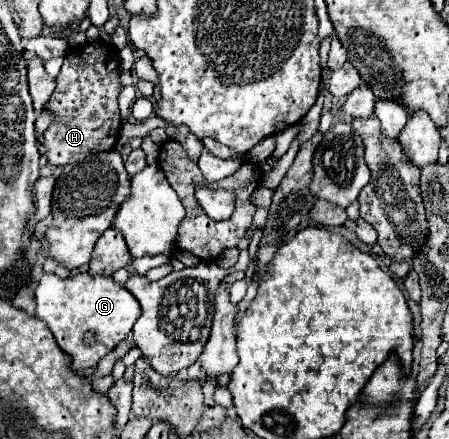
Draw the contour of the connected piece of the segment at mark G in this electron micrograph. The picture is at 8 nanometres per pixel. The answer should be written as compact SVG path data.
M44 274L36 288L34 316L48 324L58 346L72 358L70 368L82 372L84 368L94 368L102 356L126 338L140 316L140 304L112 276L76 274L62 280L56 274Z

